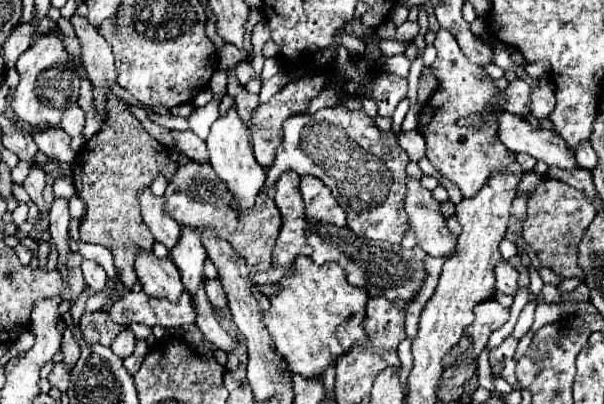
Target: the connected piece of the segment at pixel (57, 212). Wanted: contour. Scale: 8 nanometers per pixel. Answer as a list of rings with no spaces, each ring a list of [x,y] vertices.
[[[55,198],[49,216],[51,216],[49,232],[59,250],[59,270],[65,272],[65,260],[69,252],[69,220],[71,220],[69,202],[65,198]]]

